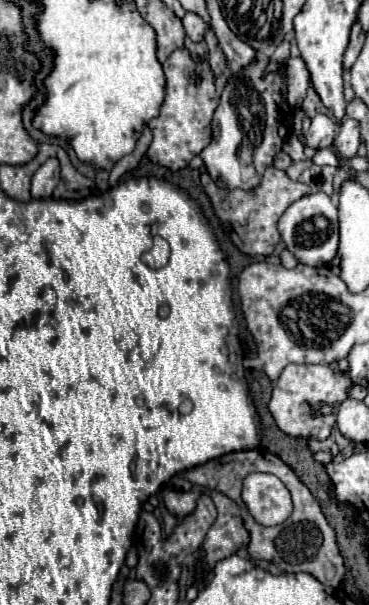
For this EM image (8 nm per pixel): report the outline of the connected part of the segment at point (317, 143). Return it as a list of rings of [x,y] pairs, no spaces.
[[[317,114],[313,120],[311,120],[311,128],[307,132],[305,138],[301,138],[303,146],[309,146],[313,150],[321,150],[321,148],[327,148],[331,146],[335,140],[335,124],[329,116],[325,114]]]

